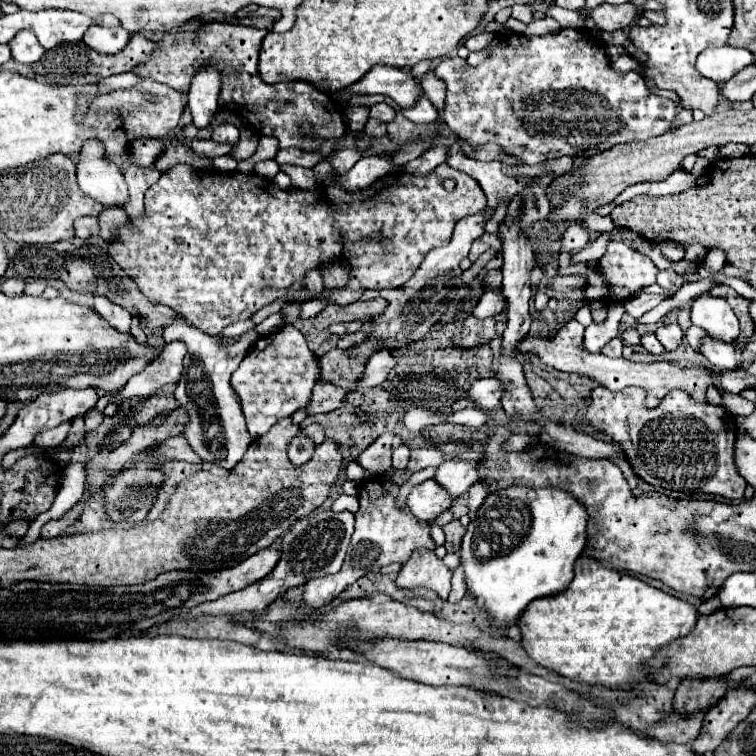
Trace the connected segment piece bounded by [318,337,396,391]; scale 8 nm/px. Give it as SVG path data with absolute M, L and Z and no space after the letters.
M374 337L352 345L350 349L338 349L338 347L330 349L326 355L318 357L320 383L340 385L344 389L354 391L354 383L364 374L368 357L382 349L396 351L386 347L382 339L374 339Z

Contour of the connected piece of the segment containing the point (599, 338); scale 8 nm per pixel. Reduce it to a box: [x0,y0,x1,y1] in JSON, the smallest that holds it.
[584,307,624,353]

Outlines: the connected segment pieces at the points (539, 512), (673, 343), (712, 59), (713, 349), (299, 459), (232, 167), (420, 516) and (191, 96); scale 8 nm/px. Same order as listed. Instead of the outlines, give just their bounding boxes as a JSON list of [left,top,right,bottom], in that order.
[[460,487,586,629],[656,323,682,351],[696,45,754,83],[702,335,738,371],[288,433,314,465],[214,157,236,173],[406,479,454,521],[188,67,220,129]]

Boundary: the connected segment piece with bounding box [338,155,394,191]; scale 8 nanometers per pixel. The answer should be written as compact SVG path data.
M372 155L372 157L362 157L360 161L356 161L356 165L348 169L344 175L340 175L338 179L346 191L362 191L392 169L394 165L388 161L386 155Z

